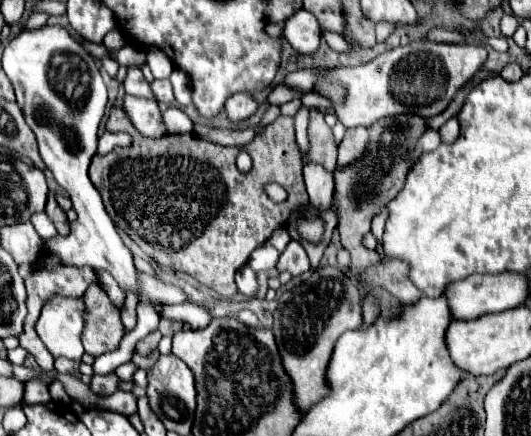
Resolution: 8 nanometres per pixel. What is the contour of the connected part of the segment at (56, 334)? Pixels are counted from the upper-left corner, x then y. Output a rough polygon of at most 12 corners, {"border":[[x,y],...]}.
{"border":[[54,294],[36,332],[50,354],[80,360],[84,298]]}

